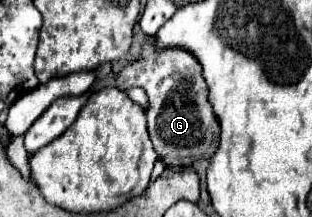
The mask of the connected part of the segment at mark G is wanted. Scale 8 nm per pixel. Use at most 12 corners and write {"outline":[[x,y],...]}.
{"outline":[[154,48],[116,74],[148,94],[158,158],[212,160],[220,126],[196,56]]}

